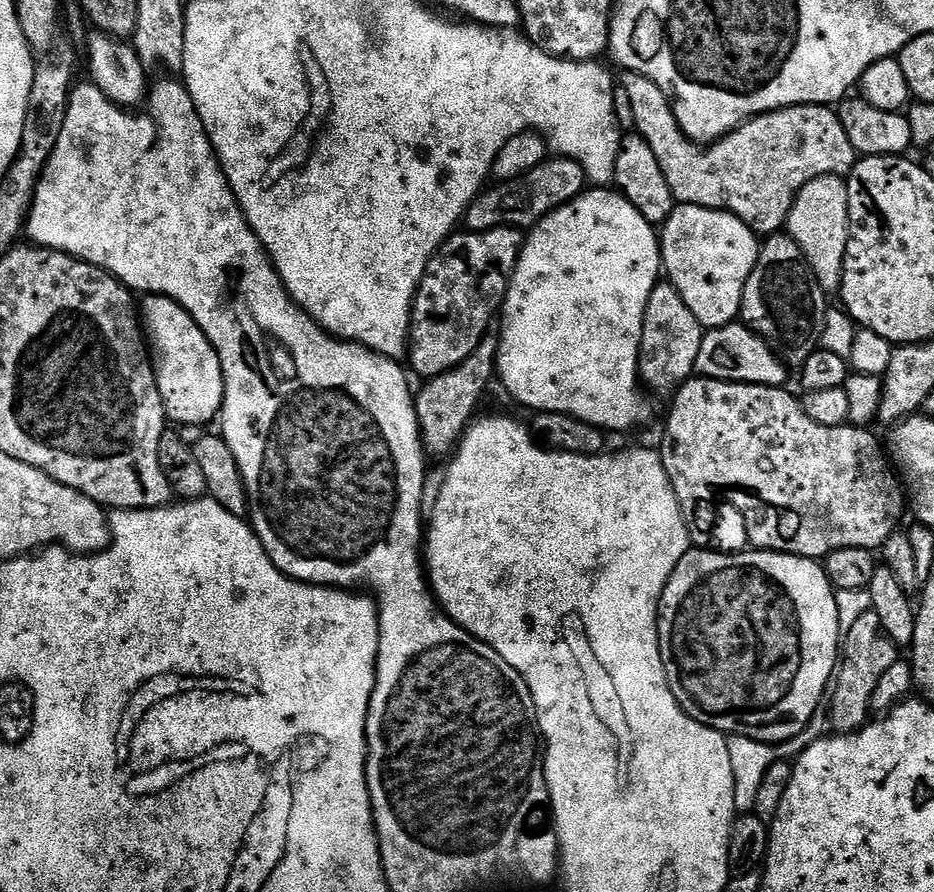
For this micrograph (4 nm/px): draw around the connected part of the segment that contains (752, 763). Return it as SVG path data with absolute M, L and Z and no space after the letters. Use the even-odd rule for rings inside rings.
M832 679L826 682L825 696L818 704L818 708L811 716L811 722L792 740L784 741L781 744L762 743L761 740L751 739L749 736L731 735L728 739L728 749L730 750L730 766L733 767L734 788L735 788L735 808L737 813L748 814L756 807L756 800L758 796L758 789L762 784L766 771L776 761L792 760L799 757L801 753L807 751L808 747L819 740L827 733L830 724L830 711L832 707L832 699L834 698L834 691L838 690L838 682Z

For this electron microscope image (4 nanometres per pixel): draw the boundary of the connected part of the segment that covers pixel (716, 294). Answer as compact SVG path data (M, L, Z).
M680 204L673 207L670 218L662 225L658 239L667 283L673 284L678 294L682 294L682 302L690 306L690 314L694 314L694 318L698 318L698 322L706 330L719 330L733 323L740 316L746 282L760 257L761 241L757 233L729 212L719 212L717 208L703 208L693 204Z

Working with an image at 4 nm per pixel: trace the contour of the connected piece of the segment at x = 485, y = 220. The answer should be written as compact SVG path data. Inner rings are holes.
M549 158L534 166L530 174L522 174L522 178L505 180L492 187L496 188L481 191L465 212L462 224L467 231L485 232L495 228L531 230L546 214L566 206L585 191L586 177L577 160Z

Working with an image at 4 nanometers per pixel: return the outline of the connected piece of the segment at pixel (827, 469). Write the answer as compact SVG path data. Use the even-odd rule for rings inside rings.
M689 378L680 385L678 391L671 397L672 409L668 412L668 421L664 424L664 437L658 443L658 451L662 462L666 466L666 474L674 486L674 494L678 498L678 506L682 510L682 518L690 526L705 527L706 518L710 515L709 501L712 492L720 499L728 496L740 504L742 515L748 519L748 528L752 528L750 542L756 550L769 552L790 552L793 556L805 556L807 560L819 561L829 556L834 550L843 548L866 548L869 550L883 549L886 538L901 527L900 519L906 516L906 492L902 487L902 480L894 471L893 461L890 459L885 445L875 436L875 431L866 428L831 428L818 426L806 414L803 403L796 400L787 392L787 387L771 388L765 384L735 384L733 380L710 380L707 378Z

